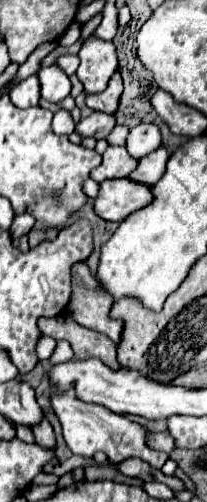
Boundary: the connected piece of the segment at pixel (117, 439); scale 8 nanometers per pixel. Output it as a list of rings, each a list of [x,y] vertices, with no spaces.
[[[53,390],[51,392],[51,404],[53,404],[53,410],[55,410],[59,422],[61,422],[63,438],[65,438],[65,442],[73,454],[83,456],[83,458],[93,458],[95,452],[105,452],[109,464],[121,464],[127,458],[141,458],[147,464],[151,464],[153,468],[161,468],[165,464],[167,454],[151,450],[145,444],[147,430],[141,428],[139,424],[127,420],[125,416],[109,412],[105,406],[85,404],[75,396],[73,390],[69,390],[65,394],[59,394],[57,390]]]

